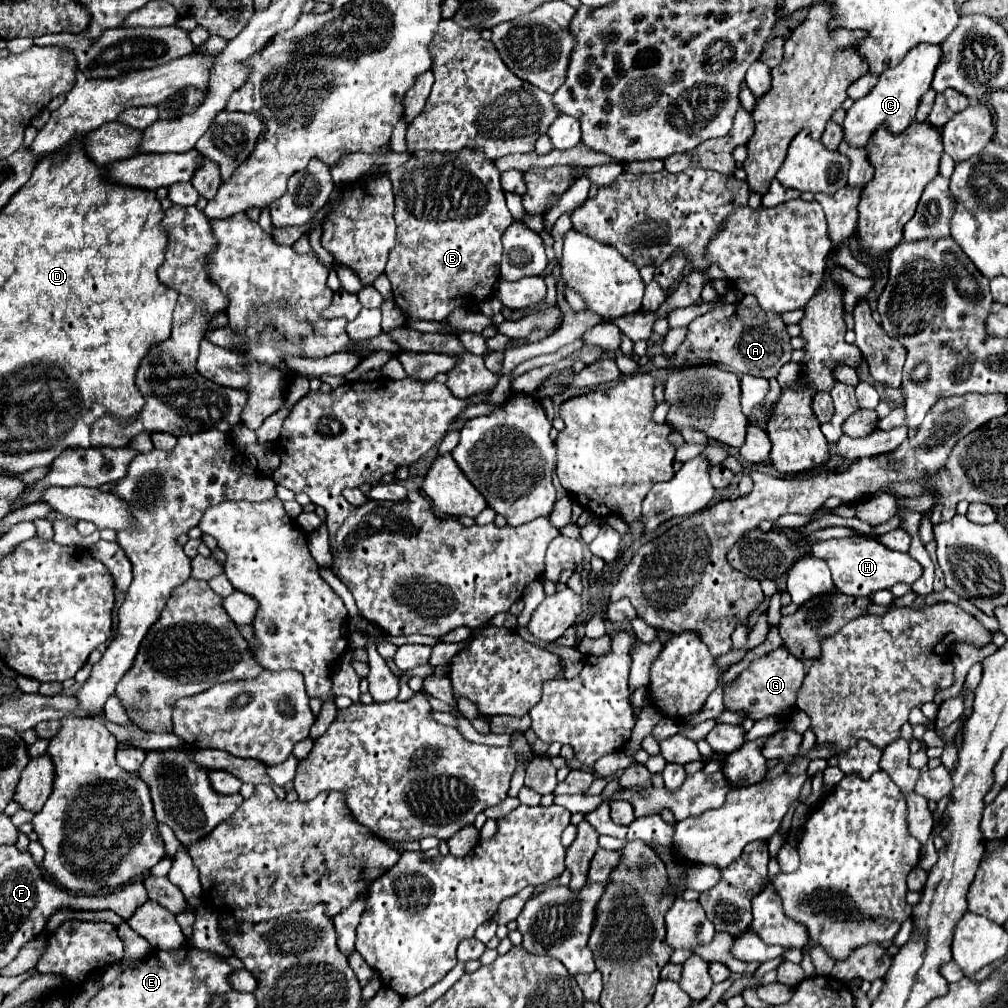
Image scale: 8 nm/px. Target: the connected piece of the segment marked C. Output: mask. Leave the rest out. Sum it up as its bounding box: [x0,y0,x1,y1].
[842,45,940,149]

